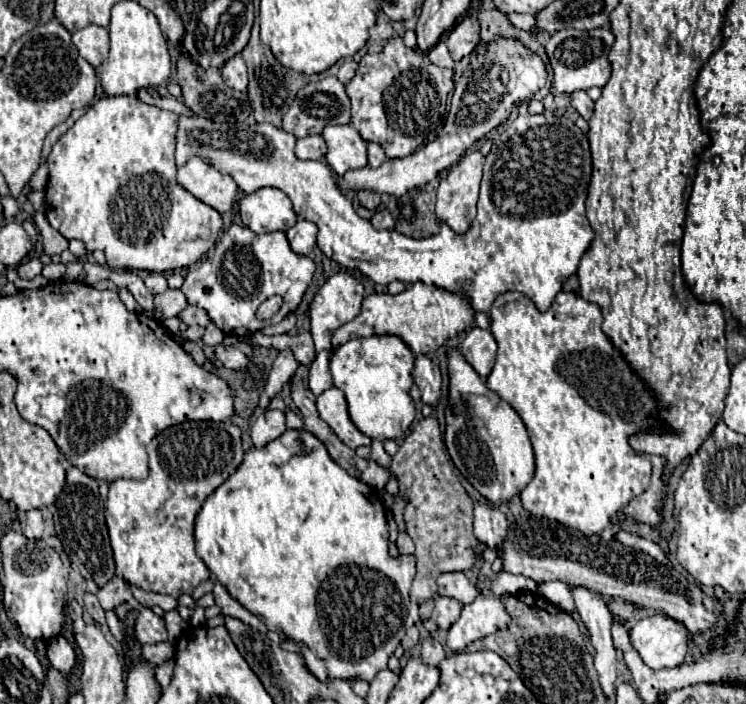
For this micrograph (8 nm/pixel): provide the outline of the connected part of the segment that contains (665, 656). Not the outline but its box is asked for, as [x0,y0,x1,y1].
[630,613,688,669]

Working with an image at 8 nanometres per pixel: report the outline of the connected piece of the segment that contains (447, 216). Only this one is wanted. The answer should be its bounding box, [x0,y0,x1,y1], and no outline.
[436,149,484,235]

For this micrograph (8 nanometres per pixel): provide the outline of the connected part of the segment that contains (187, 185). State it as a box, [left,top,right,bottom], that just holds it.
[178,157,238,213]

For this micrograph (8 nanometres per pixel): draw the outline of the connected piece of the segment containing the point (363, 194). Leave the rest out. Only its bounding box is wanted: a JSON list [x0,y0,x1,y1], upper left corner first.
[356,191,380,211]

